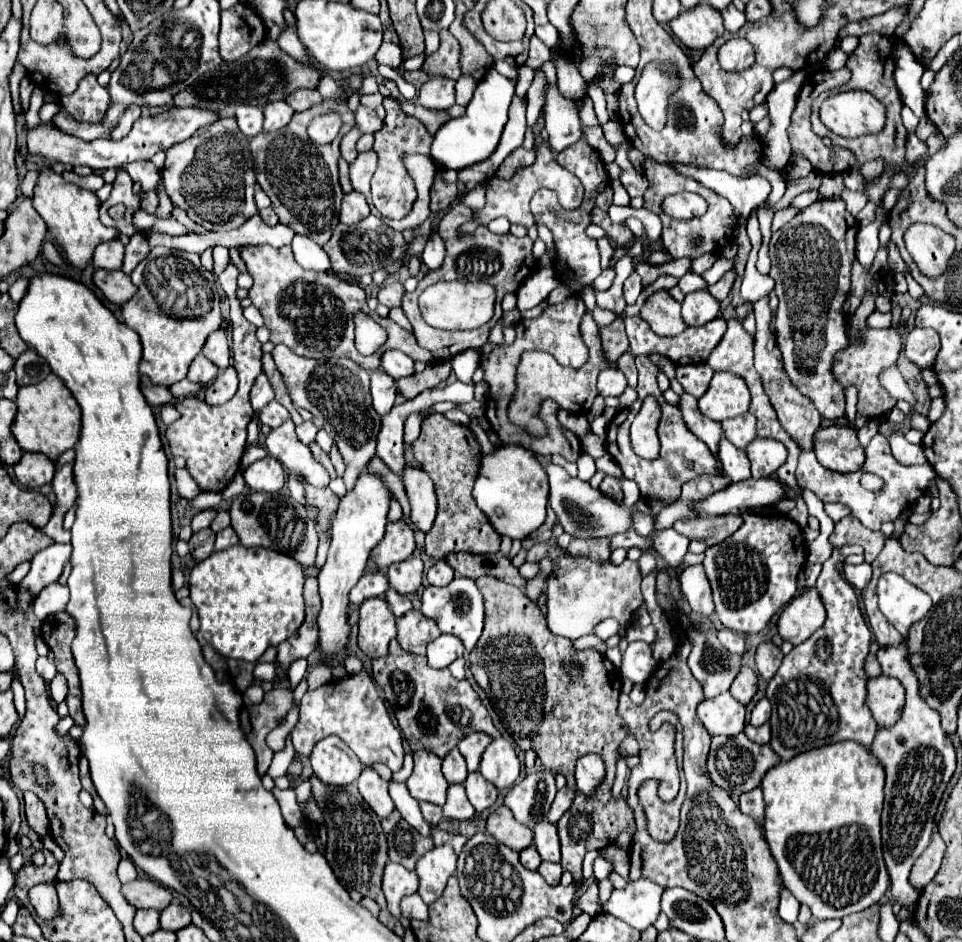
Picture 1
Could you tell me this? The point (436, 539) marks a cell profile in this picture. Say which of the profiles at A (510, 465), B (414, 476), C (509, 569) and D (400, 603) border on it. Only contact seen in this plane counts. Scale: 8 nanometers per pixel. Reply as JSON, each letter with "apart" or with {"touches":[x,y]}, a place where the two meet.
{"A":{"touches":[476,503]},"B":{"touches":[434,494]},"C":{"touches":[470,552]},"D":"apart"}

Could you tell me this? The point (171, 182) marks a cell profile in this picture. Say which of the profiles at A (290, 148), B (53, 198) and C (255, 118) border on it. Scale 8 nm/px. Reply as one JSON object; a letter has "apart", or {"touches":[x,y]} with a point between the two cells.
{"A":{"touches":[253,163]},"B":"apart","C":{"touches":[239,128]}}

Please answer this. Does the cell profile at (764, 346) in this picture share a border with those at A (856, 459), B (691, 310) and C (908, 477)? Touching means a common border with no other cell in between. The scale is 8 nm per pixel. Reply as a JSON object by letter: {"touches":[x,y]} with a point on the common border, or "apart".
{"A":{"touches":[814,437]},"B":"apart","C":{"touches":[806,451]}}

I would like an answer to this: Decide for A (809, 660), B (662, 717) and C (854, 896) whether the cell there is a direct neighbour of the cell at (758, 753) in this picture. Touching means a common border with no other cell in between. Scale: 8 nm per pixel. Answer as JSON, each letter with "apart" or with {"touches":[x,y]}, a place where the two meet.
{"A":{"touches":[774,751]},"B":"apart","C":{"touches":[768,771]}}

